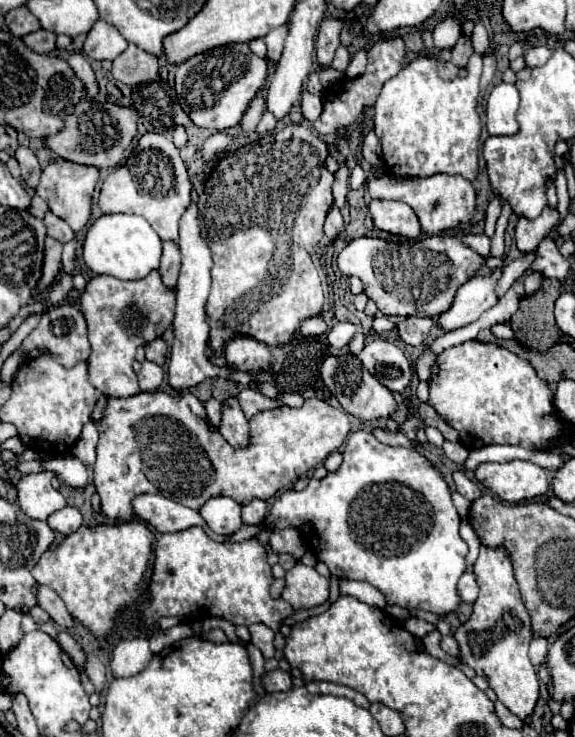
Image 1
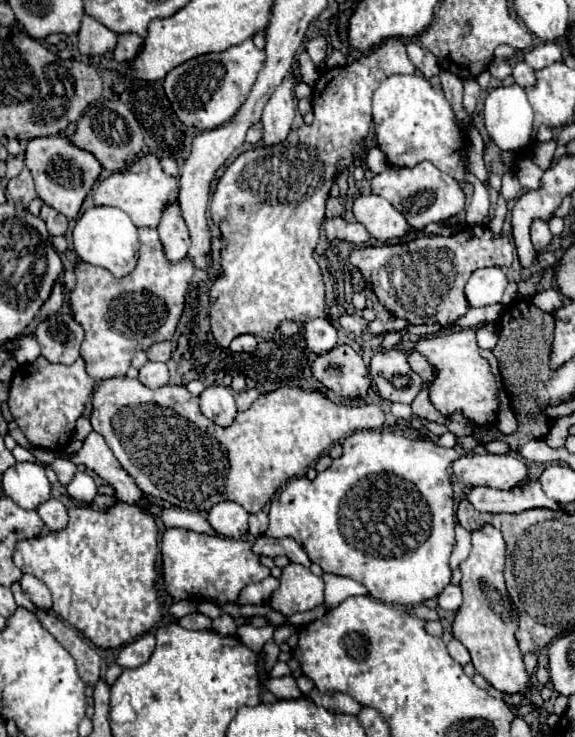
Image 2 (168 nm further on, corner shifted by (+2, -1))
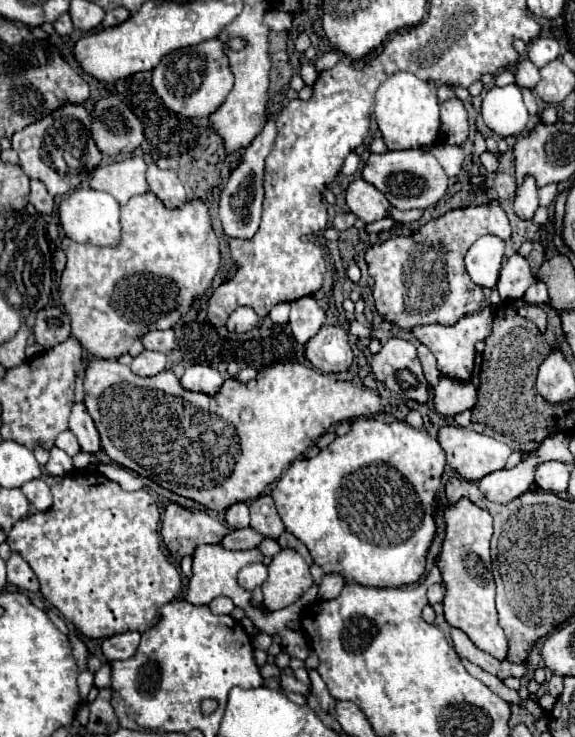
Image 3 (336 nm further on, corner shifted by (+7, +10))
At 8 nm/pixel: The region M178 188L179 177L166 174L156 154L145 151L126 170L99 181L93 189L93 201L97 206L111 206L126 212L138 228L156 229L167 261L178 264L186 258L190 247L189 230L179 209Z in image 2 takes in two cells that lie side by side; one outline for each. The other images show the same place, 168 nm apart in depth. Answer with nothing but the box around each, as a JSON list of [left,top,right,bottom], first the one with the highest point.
[[93,151,179,229],[156,203,190,264]]

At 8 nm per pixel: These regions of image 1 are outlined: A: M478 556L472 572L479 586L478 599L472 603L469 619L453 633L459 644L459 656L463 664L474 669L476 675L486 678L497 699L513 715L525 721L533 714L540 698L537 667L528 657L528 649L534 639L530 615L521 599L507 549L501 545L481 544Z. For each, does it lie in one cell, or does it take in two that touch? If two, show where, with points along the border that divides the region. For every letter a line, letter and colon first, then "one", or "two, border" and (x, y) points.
A: one

